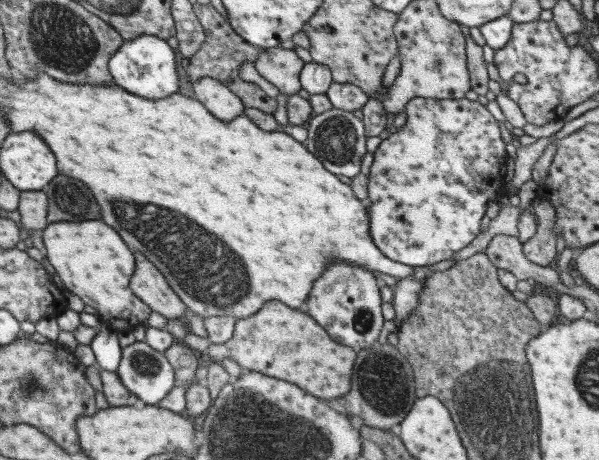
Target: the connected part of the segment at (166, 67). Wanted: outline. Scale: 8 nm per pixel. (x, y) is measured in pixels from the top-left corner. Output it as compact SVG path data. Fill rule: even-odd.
M142 34L133 40L123 40L119 48L109 57L107 64L112 82L129 94L157 100L178 92L179 84L175 72L173 49L156 36Z

